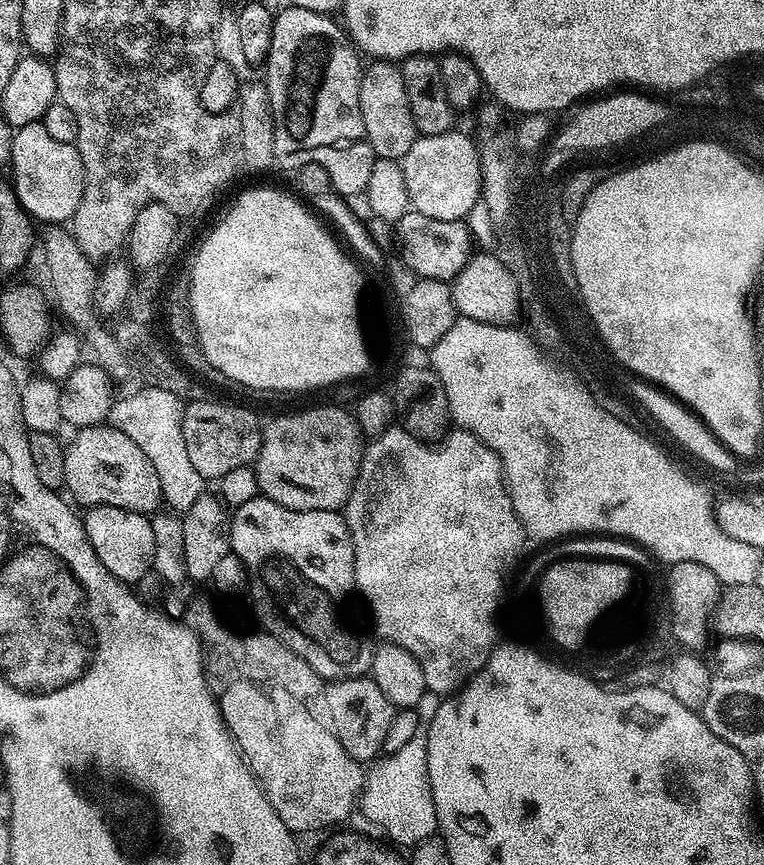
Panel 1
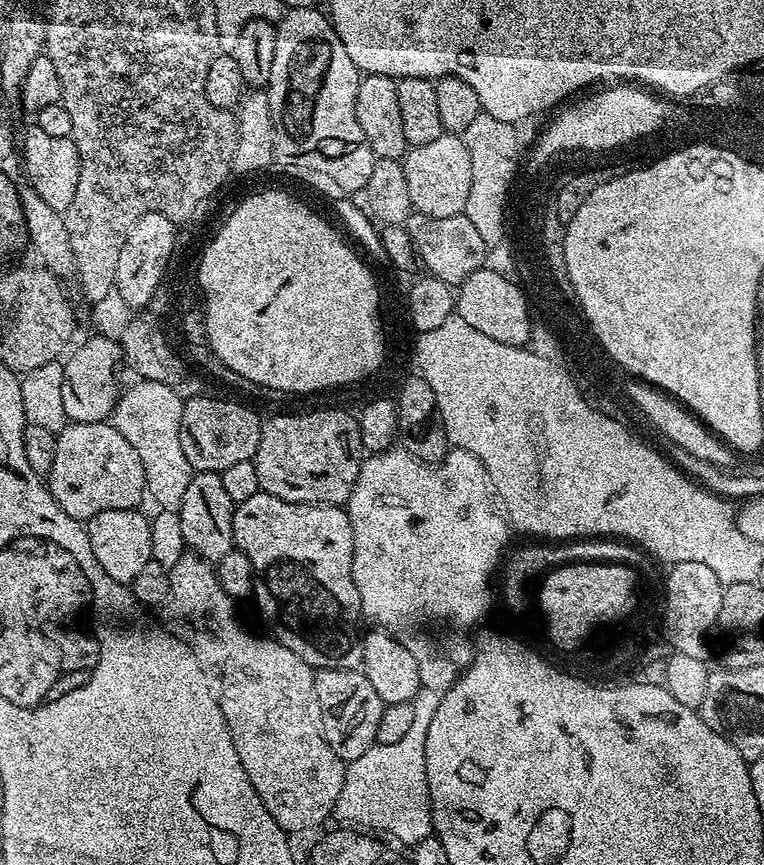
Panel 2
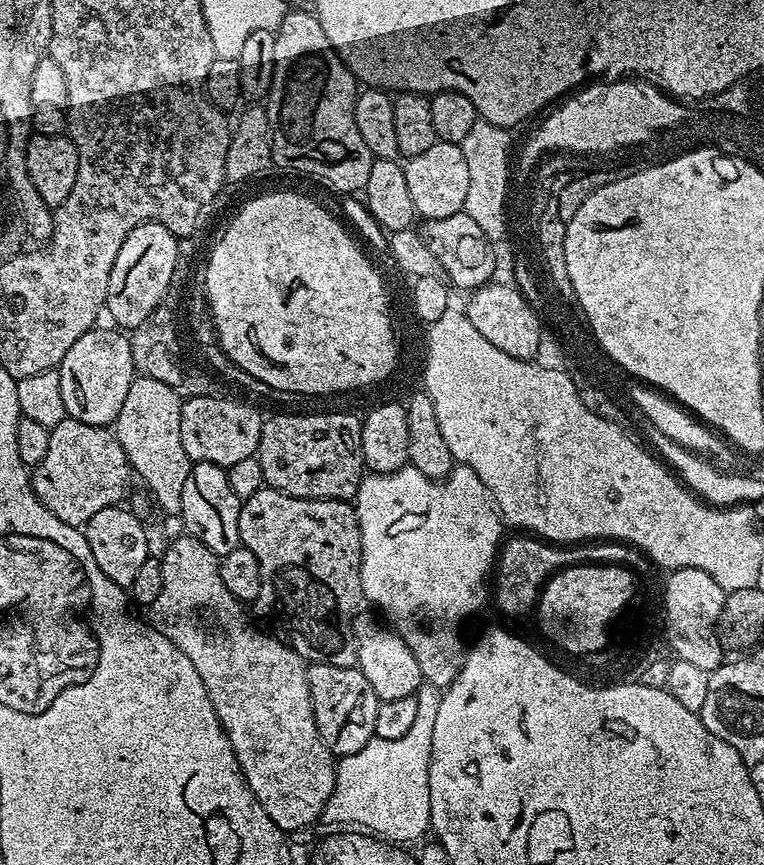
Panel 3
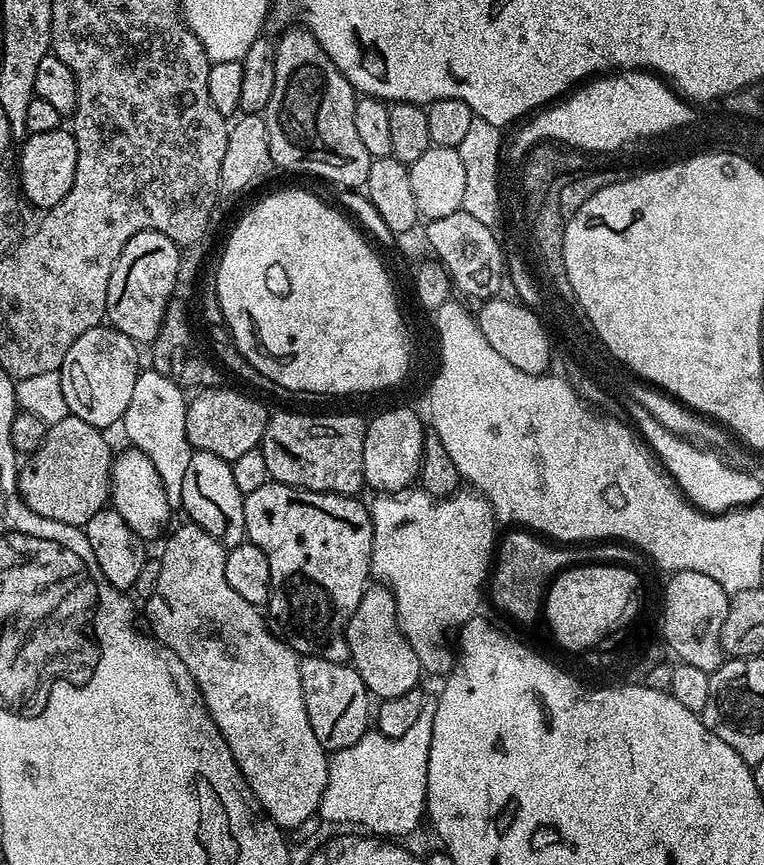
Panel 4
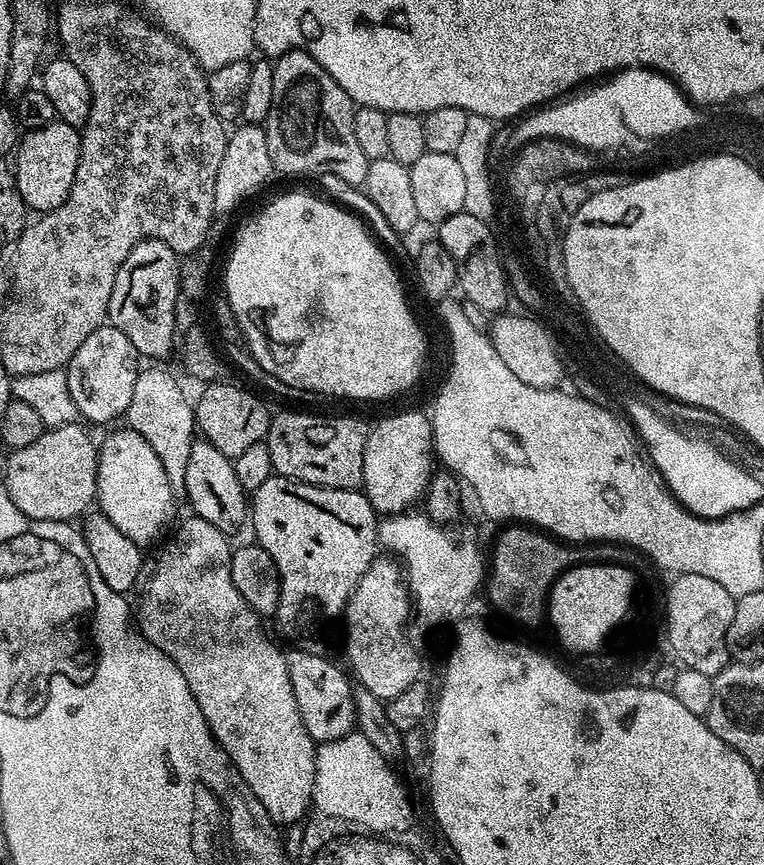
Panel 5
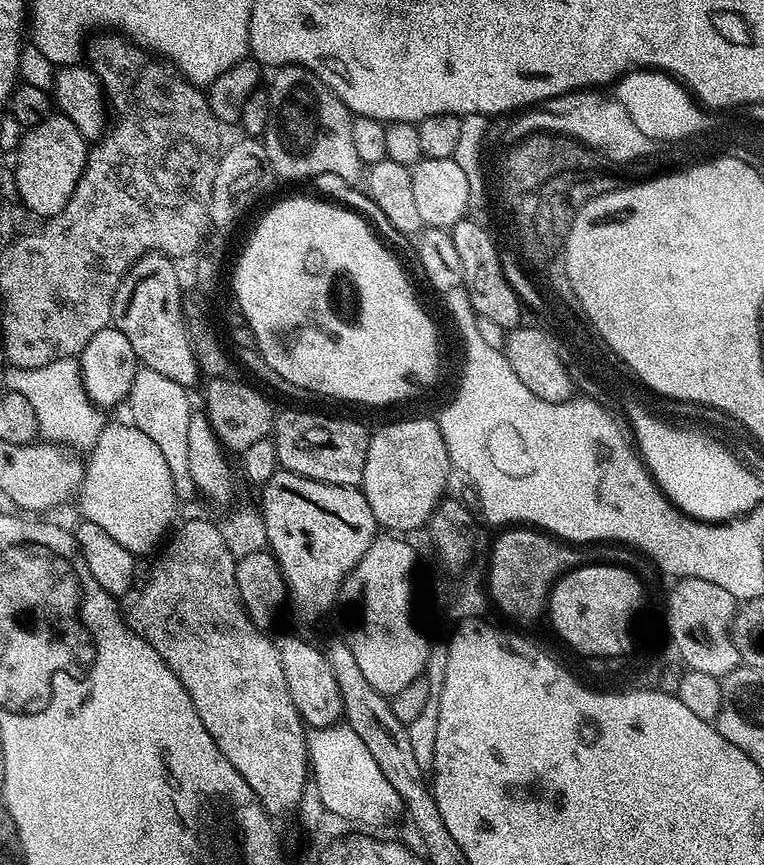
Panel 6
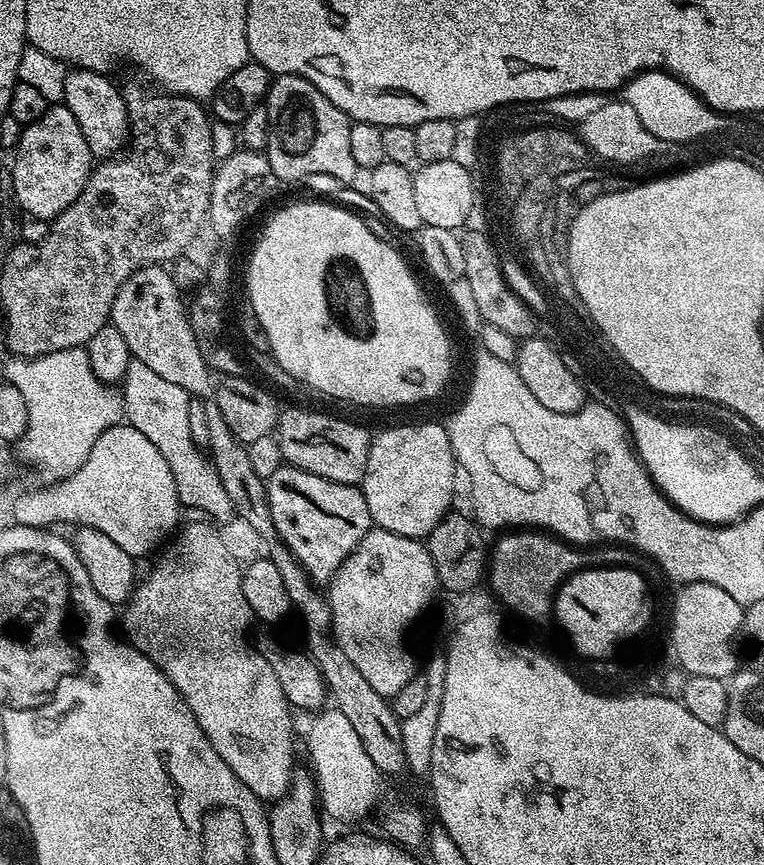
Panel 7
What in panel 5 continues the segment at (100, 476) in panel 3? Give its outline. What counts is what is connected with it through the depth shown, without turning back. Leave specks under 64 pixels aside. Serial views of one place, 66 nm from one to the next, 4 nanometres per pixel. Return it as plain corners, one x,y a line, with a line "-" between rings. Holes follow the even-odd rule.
73,422
49,427
31,446
7,453
2,478
14,506
18,506
22,514
32,520
72,522
75,516
83,517
89,511
87,508
97,503
98,444
83,426

